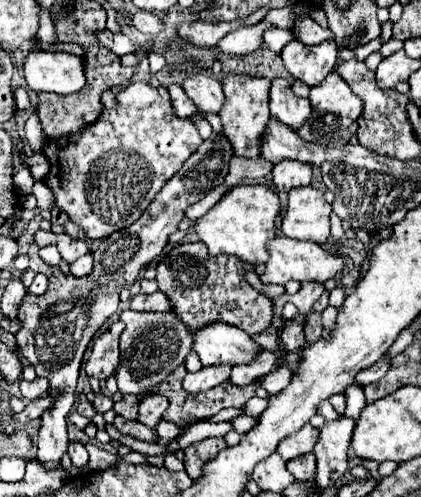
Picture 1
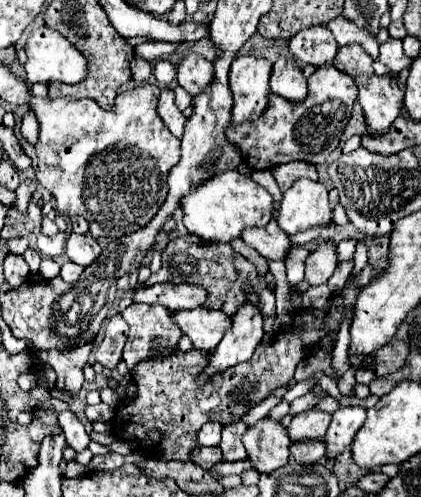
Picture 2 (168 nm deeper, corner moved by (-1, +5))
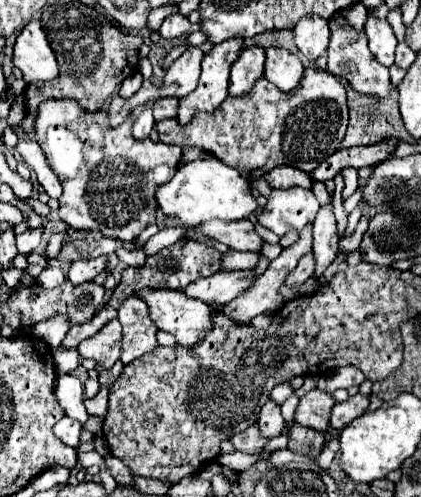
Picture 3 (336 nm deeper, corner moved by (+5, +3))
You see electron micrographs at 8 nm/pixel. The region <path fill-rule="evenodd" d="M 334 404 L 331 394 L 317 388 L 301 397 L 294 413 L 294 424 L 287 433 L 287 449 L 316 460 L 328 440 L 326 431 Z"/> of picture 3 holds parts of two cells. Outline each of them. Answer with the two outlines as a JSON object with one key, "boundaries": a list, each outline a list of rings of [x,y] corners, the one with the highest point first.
{"boundaries":[[[[317,388],[299,399],[293,417],[293,423],[327,434],[334,398]]],[[[297,423],[291,426],[287,435],[289,437],[287,449],[310,460],[316,460],[328,440],[327,435]]]]}

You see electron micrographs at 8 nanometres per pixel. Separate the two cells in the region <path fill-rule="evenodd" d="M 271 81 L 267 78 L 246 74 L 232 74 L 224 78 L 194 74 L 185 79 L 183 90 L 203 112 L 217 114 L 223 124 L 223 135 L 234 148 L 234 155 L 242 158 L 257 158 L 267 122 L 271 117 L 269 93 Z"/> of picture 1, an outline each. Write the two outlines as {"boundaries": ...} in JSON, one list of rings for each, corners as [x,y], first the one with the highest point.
{"boundaries":[[[[195,73],[185,79],[182,87],[199,110],[219,115],[225,103],[221,78]]],[[[246,74],[228,75],[221,78],[221,81],[225,96],[225,103],[218,115],[223,124],[222,133],[234,148],[234,155],[242,158],[257,158],[260,155],[260,143],[262,143],[267,122],[271,117],[269,108],[271,81]]]]}

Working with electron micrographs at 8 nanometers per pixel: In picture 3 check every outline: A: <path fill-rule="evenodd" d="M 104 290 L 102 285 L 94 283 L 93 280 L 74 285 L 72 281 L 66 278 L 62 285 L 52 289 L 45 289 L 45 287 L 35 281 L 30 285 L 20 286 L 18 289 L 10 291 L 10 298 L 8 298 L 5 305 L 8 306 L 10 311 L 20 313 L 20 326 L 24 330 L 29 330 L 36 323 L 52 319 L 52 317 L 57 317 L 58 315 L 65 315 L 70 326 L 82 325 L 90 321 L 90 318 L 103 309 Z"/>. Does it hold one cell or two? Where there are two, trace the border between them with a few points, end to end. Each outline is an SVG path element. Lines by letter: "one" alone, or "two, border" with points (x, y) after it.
A: one

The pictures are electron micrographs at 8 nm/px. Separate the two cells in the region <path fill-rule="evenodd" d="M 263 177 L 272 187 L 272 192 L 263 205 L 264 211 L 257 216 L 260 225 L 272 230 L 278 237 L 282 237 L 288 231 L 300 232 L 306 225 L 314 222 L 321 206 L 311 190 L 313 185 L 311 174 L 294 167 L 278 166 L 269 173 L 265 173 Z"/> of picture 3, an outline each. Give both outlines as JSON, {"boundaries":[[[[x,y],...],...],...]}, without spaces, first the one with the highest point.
{"boundaries":[[[[278,166],[263,177],[273,189],[289,189],[294,186],[311,189],[313,185],[311,174],[289,166]]],[[[300,186],[272,188],[263,205],[264,211],[257,216],[257,220],[260,225],[282,237],[288,231],[300,232],[306,225],[313,223],[320,208],[311,189]]]]}

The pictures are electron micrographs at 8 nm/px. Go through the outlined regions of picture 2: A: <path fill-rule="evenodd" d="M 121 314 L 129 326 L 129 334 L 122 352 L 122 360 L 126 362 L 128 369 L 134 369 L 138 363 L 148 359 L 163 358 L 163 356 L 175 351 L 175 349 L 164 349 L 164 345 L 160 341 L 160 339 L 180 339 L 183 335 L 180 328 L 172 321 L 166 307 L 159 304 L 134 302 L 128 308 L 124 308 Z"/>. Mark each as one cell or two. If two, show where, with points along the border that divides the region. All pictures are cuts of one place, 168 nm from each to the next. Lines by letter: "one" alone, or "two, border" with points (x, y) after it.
A: one

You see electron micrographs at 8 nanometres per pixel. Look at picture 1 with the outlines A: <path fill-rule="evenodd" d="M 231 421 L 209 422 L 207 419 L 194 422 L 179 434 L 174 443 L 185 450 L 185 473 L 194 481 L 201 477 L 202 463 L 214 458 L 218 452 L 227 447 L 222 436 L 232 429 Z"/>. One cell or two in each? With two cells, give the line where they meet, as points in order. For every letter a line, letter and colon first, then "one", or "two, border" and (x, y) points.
A: two, border (221, 437), (209, 436), (191, 443), (184, 449)

